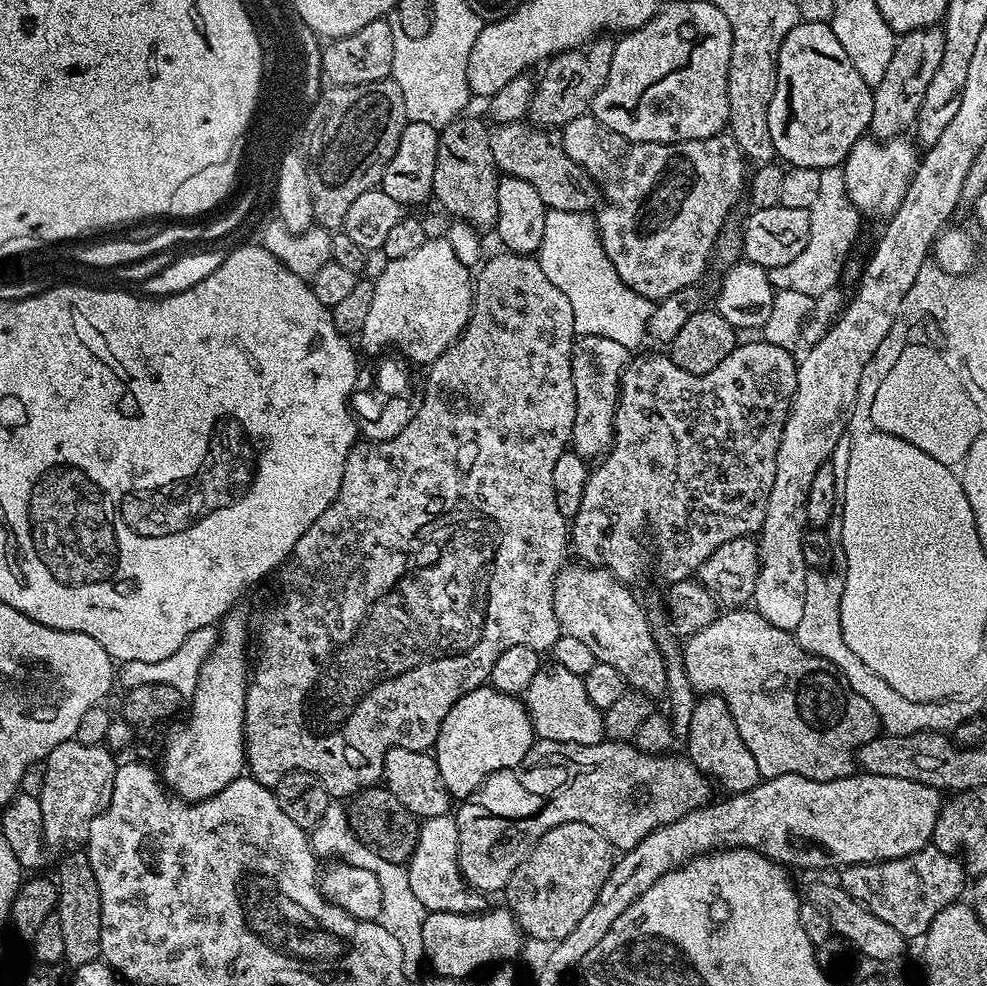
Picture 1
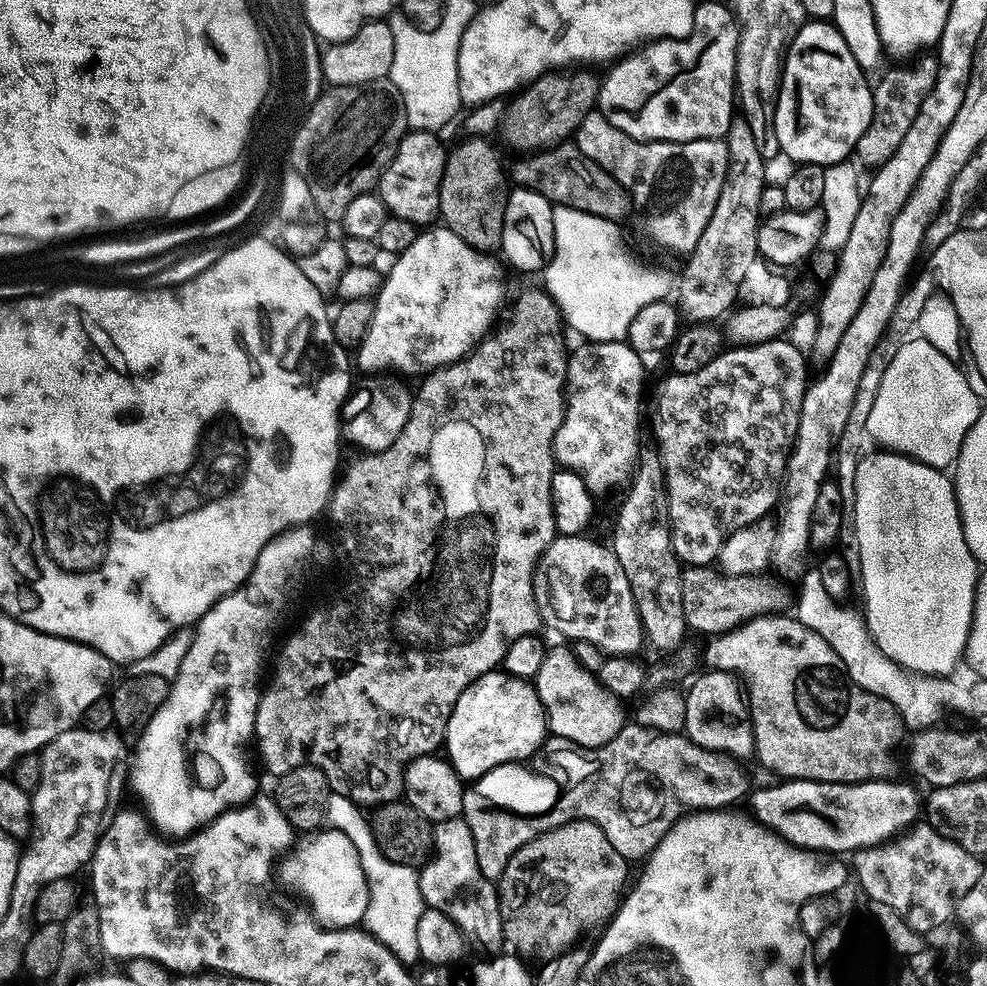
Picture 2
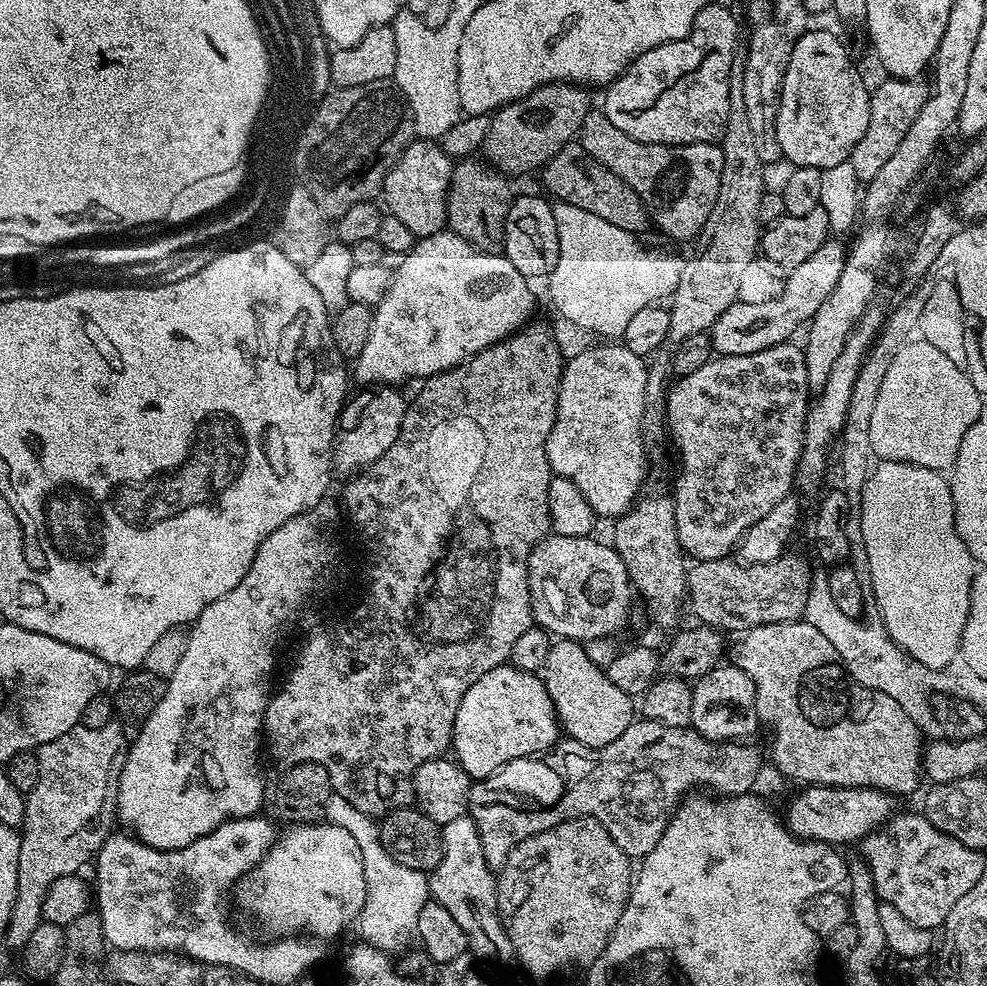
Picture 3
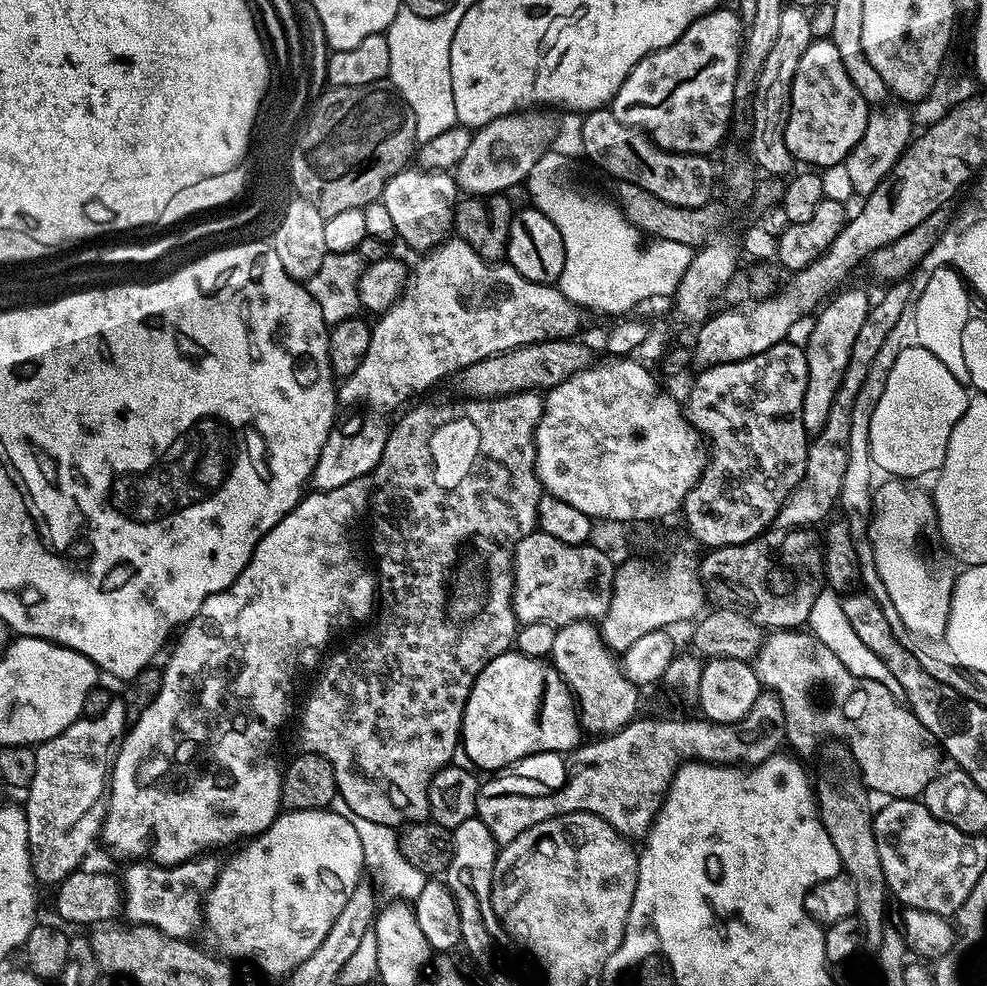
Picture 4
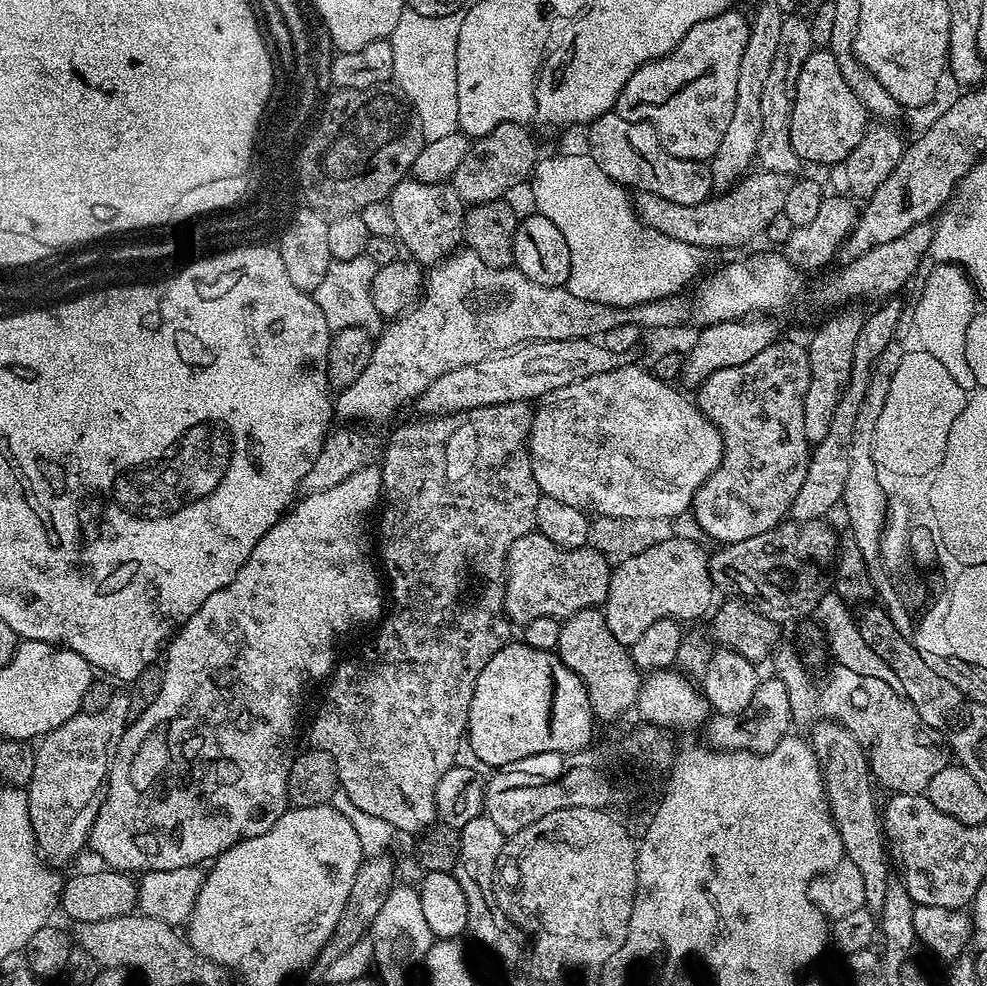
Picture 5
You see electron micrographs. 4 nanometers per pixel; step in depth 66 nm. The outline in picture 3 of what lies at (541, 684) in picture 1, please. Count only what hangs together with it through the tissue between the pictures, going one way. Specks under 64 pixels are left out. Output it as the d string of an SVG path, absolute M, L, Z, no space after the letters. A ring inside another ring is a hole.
M557 639L544 663L542 679L552 699L563 735L565 732L577 745L601 748L614 742L614 738L618 738L618 734L622 734L626 726L632 724L633 697L618 690L618 686L610 682L607 671L587 657L581 641Z

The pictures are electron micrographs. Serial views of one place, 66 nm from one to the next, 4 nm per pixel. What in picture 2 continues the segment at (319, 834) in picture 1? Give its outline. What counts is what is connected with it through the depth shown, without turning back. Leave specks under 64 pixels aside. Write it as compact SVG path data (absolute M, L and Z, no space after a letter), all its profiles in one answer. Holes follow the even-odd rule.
M329 795L328 805L326 806L326 824L331 831L346 834L346 838L350 838L350 842L354 844L354 850L358 852L360 865L366 874L366 882L368 883L368 905L366 906L366 914L363 923L377 924L382 922L388 924L389 917L396 920L396 916L400 916L400 920L404 920L404 924L408 924L408 940L412 940L412 928L418 928L416 916L422 918L425 910L425 903L422 898L422 892L419 890L418 872L411 864L395 864L390 862L382 854L382 850L378 850L378 842L374 842L374 834L369 819L362 813L361 805L356 801L338 796Z

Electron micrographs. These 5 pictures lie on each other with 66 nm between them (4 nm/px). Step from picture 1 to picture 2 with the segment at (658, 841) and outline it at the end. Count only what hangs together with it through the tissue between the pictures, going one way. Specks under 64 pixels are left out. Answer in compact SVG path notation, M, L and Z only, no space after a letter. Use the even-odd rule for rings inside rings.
M869 778L858 782L857 784L831 784L830 782L822 782L821 780L785 780L781 779L779 782L772 782L769 788L760 788L751 793L752 798L752 812L751 815L755 817L760 824L769 831L776 833L787 844L792 844L796 848L805 848L809 852L819 852L821 854L851 854L858 851L860 848L873 848L875 844L885 844L889 840L901 835L905 830L908 830L917 823L918 817L922 812L922 796L919 796L914 789L908 784L899 784L896 780L884 780L885 778Z

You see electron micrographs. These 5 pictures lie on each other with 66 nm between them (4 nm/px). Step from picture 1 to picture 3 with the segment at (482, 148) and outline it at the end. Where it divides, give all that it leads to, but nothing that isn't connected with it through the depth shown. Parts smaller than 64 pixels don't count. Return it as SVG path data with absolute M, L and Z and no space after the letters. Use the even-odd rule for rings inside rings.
M474 156L459 159L454 165L448 185L447 227L480 252L503 253L506 218L514 199L514 191L501 173Z

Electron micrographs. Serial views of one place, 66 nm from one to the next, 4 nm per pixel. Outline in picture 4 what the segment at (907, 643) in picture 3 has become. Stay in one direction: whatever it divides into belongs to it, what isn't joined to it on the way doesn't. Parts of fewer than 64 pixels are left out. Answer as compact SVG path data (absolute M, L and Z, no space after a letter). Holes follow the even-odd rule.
M888 478L885 484L875 489L871 497L872 521L868 524L868 544L874 566L877 567L878 577L889 594L888 604L891 611L900 615L900 620L912 632L920 636L943 637L944 629L948 626L948 607L950 605L950 592L944 589L944 580L928 565L924 552L920 549L920 535L934 524L933 497L920 488L911 488L909 481L904 478Z

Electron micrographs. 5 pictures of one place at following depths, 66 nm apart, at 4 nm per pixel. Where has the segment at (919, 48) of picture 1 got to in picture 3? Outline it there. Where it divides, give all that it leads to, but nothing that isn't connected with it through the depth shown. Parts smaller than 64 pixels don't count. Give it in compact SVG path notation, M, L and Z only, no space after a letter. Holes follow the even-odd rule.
M884 78L877 88L870 92L870 122L866 122L866 134L854 146L850 162L854 166L854 174L858 174L861 182L867 182L882 170L882 165L898 150L906 130L910 130L914 118L918 118L918 110L926 102L930 84L927 79L898 80Z

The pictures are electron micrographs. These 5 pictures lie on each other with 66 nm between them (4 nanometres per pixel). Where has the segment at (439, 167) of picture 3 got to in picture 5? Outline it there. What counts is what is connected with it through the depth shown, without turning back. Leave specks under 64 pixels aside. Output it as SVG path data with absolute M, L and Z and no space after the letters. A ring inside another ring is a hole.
M405 178L394 186L386 203L390 214L394 214L395 239L417 264L435 266L441 260L447 260L461 247L466 205L451 183L427 184L413 178Z

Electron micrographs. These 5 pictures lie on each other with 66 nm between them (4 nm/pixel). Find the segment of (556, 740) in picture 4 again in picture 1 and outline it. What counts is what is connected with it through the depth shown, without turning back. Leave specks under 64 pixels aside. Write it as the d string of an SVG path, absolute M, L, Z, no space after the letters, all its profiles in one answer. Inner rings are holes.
M481 686L458 698L442 722L434 745L438 774L442 774L442 782L453 798L468 798L487 776L521 767L529 759L533 743L532 718L523 699Z

